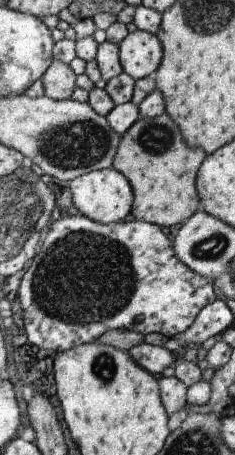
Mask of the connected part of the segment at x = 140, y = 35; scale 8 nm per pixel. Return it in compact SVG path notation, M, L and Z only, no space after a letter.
M146 31L129 33L118 47L121 67L135 81L156 73L164 59L164 48L160 39L156 34Z

